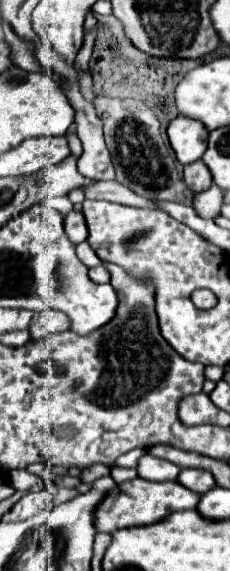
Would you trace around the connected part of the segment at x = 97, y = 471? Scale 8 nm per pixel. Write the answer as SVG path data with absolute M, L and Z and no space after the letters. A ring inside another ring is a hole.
M95 463L95 465L87 467L87 469L83 469L81 479L83 479L85 483L93 483L93 481L99 479L99 477L110 475L110 470L111 468L107 465L103 465L103 463Z

